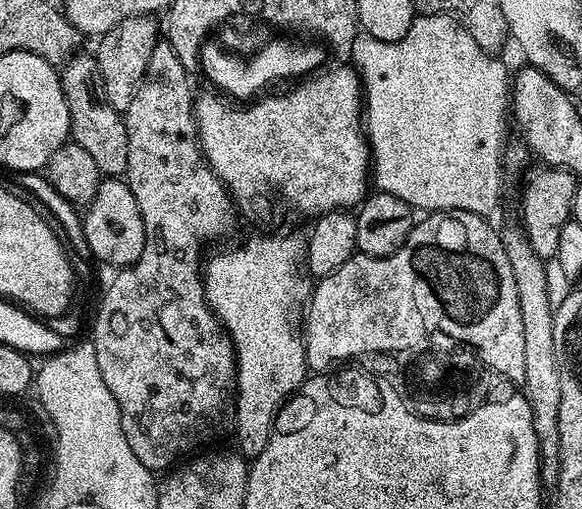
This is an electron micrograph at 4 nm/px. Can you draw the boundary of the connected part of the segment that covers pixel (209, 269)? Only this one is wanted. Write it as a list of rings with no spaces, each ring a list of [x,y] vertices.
[[[268,233],[265,237],[252,237],[233,249],[224,249],[202,265],[208,306],[227,331],[236,353],[234,434],[240,444],[239,452],[248,459],[254,459],[266,447],[276,414],[304,384],[309,372],[298,325],[292,322],[292,301],[300,307],[307,306],[314,288],[301,265],[305,257],[303,236]]]

